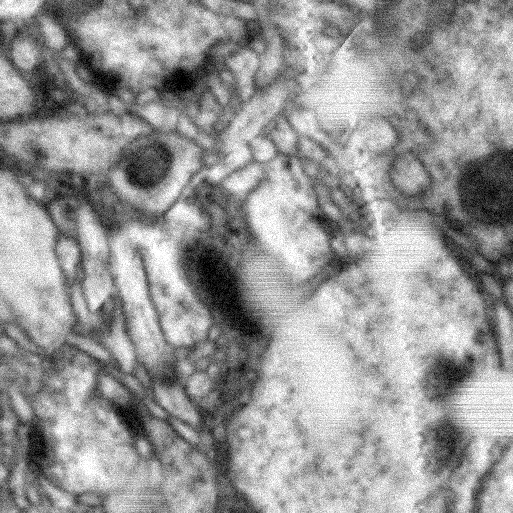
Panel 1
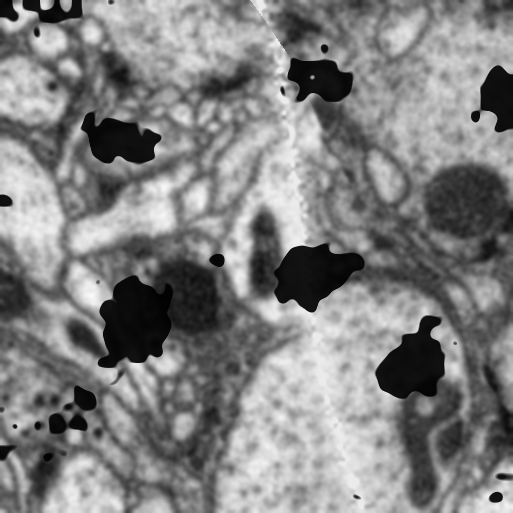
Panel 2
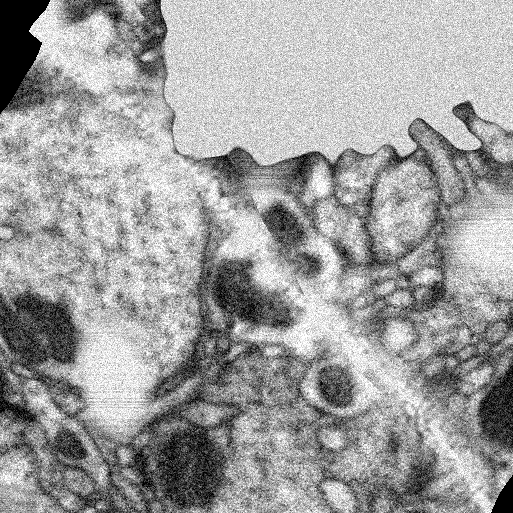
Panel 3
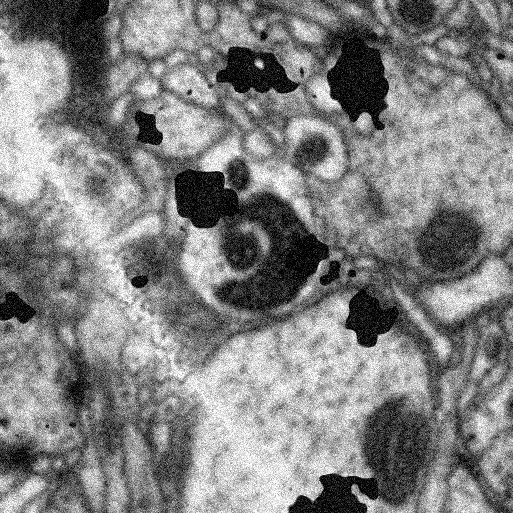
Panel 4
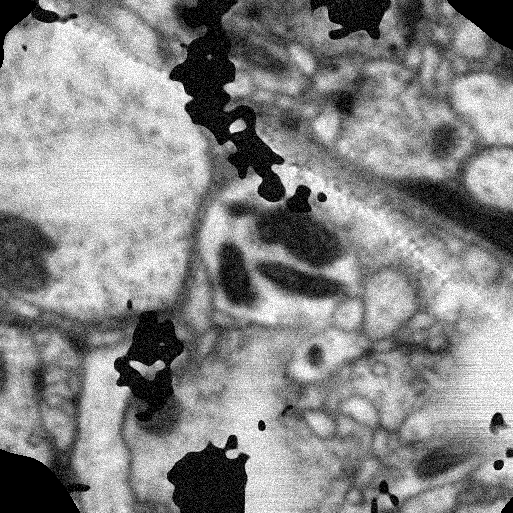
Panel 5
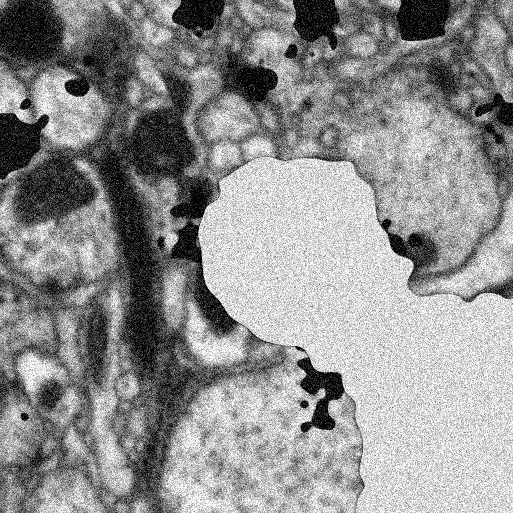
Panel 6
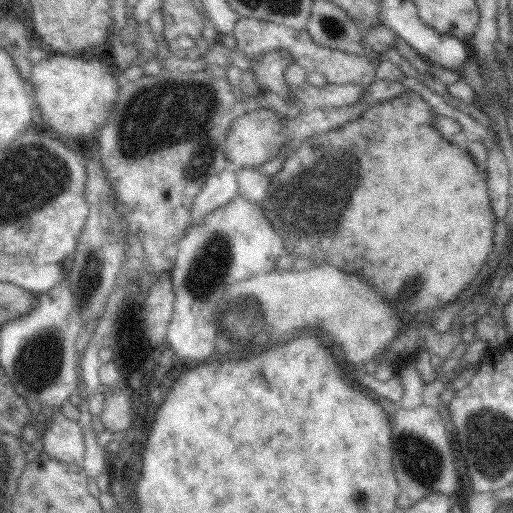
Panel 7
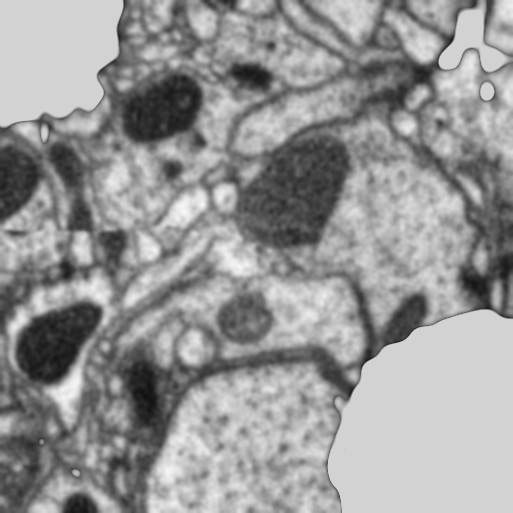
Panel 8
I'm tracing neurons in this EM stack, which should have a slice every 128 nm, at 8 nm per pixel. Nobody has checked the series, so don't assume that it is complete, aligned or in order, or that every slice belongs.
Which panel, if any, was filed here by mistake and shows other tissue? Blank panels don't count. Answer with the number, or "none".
none

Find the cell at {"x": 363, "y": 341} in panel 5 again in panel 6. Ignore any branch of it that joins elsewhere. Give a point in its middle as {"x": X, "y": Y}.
{"x": 259, "y": 150}

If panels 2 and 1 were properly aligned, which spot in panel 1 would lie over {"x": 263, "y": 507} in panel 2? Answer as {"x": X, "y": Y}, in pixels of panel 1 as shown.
{"x": 267, "y": 478}

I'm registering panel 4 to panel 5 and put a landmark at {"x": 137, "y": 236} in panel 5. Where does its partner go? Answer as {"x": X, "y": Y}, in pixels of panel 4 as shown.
{"x": 306, "y": 371}

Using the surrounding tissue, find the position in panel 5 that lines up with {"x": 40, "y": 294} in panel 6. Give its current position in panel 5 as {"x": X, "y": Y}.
{"x": 362, "y": 55}

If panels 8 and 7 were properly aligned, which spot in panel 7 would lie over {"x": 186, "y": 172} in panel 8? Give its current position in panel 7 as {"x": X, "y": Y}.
{"x": 202, "y": 174}

